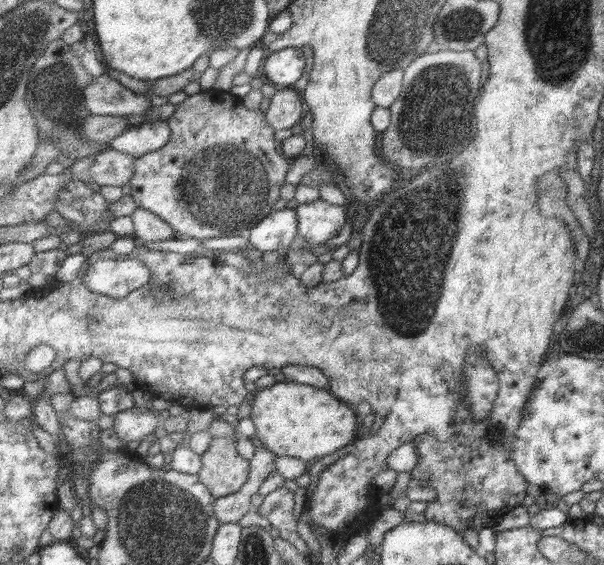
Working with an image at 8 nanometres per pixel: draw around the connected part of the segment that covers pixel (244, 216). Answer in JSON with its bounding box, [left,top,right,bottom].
[131,88,290,240]

